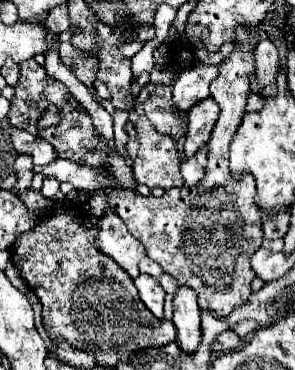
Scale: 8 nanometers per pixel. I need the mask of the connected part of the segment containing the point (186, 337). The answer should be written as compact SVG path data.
M180 287L174 295L174 325L176 341L184 353L194 353L202 341L200 311L196 303L196 293L188 287Z

